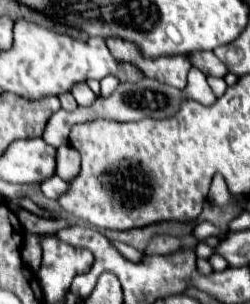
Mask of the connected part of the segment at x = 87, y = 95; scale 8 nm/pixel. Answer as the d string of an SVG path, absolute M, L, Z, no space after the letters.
M86 82L75 84L71 89L71 94L79 106L90 106L96 99L96 95Z

